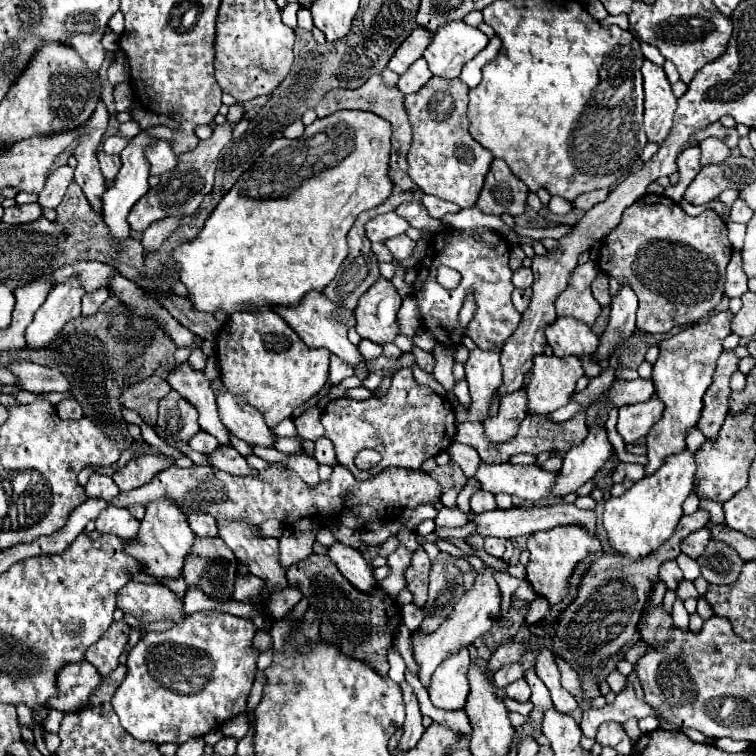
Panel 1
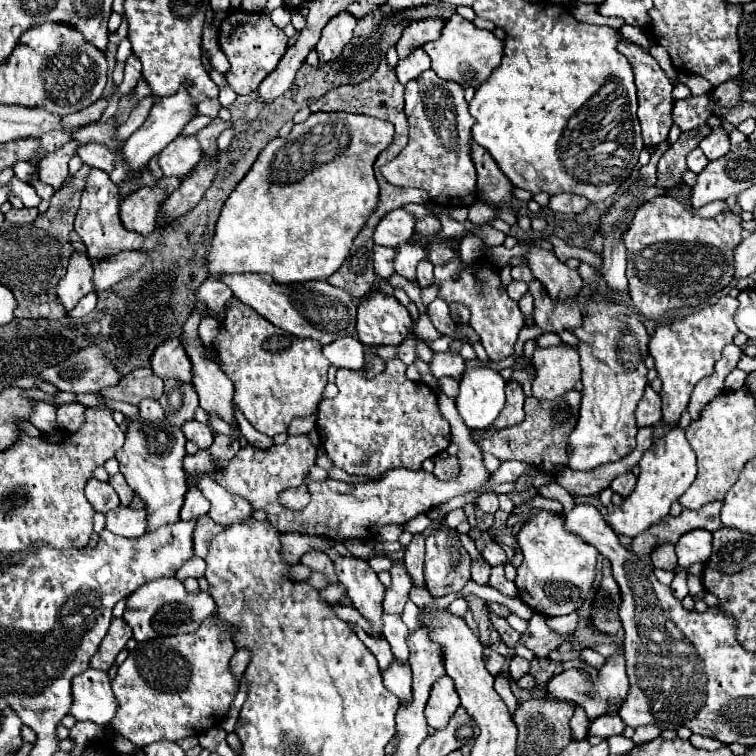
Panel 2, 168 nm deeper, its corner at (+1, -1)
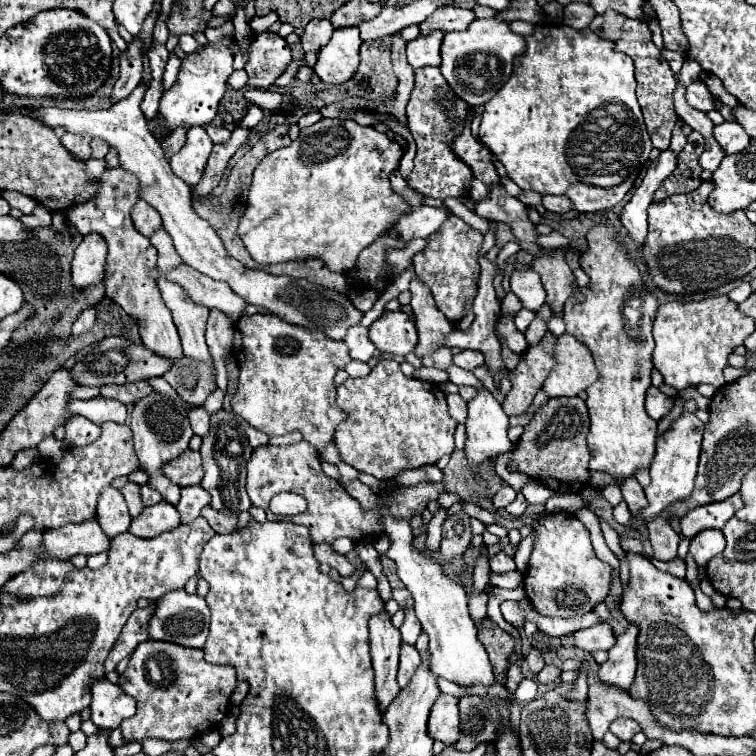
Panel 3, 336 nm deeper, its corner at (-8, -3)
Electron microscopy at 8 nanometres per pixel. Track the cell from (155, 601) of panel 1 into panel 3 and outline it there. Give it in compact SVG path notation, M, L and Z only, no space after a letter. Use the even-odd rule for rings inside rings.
M184 588L166 592L160 600L154 602L154 610L148 622L148 634L152 640L166 640L188 648L202 648L206 644L210 626L210 608L206 600L198 594L188 594Z

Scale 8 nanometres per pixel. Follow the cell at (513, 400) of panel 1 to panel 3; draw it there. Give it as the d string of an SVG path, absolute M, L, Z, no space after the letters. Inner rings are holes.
M548 332L536 346L530 346L524 352L520 364L512 370L512 390L506 394L502 404L508 416L520 416L532 404L536 392L542 388L542 382L554 368L554 344L556 336Z

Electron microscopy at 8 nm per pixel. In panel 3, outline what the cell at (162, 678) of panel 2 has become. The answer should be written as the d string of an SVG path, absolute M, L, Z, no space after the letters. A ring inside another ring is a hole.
M146 640L134 650L128 668L120 676L120 688L138 702L138 712L120 724L126 742L158 738L166 742L194 738L220 726L230 710L230 696L236 688L232 666L208 664L204 652L172 642Z

